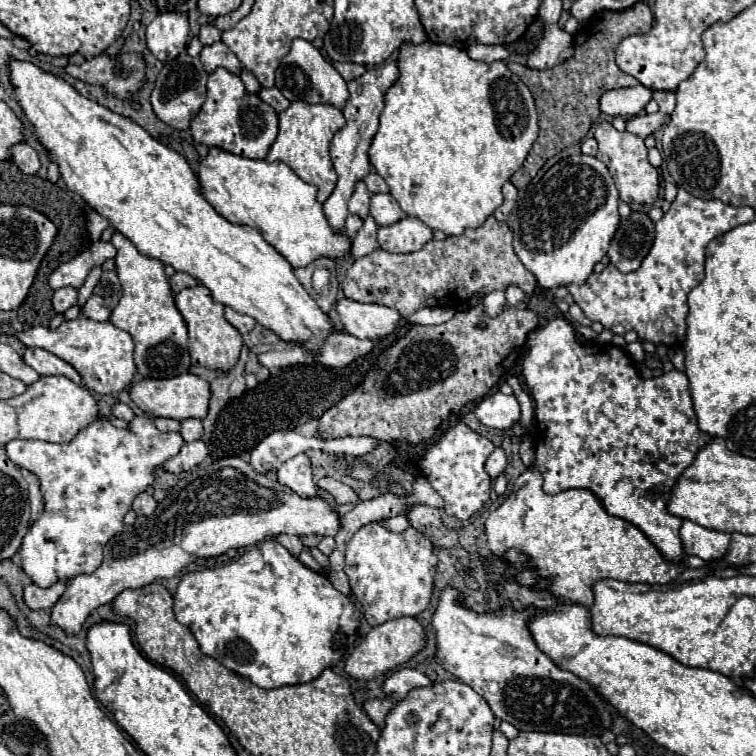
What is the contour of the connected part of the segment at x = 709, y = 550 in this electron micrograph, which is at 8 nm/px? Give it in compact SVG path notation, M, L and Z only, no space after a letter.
M683 520L681 542L687 556L699 556L705 562L721 560L729 548L729 534L703 528L691 520Z

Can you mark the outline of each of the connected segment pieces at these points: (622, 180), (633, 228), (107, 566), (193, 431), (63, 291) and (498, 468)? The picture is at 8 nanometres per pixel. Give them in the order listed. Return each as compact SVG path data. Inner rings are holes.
M601 122L595 132L595 140L599 142L597 160L601 160L619 190L619 198L627 204L653 204L659 198L659 174L647 160L647 148L643 144L643 138L631 134L631 132L617 132L609 122Z
M633 210L631 216L621 218L621 224L609 246L609 260L621 272L635 272L649 254L655 238L655 224L647 212Z
M239 456L221 458L211 464L199 466L191 474L187 474L175 488L169 490L165 500L157 506L155 514L149 516L139 528L125 530L113 536L105 544L101 566L93 574L89 576L81 574L69 582L63 596L51 608L51 624L59 626L65 634L73 636L81 630L81 626L85 624L89 614L97 610L97 606L111 604L115 596L121 594L123 590L143 588L159 578L173 578L197 558L217 558L225 554L229 548L249 548L263 540L277 538L279 534L335 536L337 532L339 532L339 518L323 498L313 498L313 500L299 498L293 490L279 484L273 472L259 474Z
M195 418L183 420L181 422L181 436L183 436L185 442L199 440L203 436L203 424L201 424L201 420L195 420Z
M59 288L55 294L53 294L53 310L57 314L65 312L67 308L75 306L77 304L77 290L75 288Z
M495 448L495 450L491 452L491 456L487 458L487 462L485 462L485 472L487 472L491 478L497 478L497 476L505 470L505 464L507 464L505 452L503 452L501 448Z

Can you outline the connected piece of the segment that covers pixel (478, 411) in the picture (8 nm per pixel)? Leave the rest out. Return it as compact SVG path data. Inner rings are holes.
M495 392L483 398L473 412L481 420L481 424L497 430L507 430L519 420L521 406L515 396L505 396L503 392Z

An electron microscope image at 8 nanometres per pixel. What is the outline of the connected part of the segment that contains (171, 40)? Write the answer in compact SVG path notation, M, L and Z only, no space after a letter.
M159 14L147 26L147 48L161 62L171 62L185 52L189 40L189 22L185 14Z

